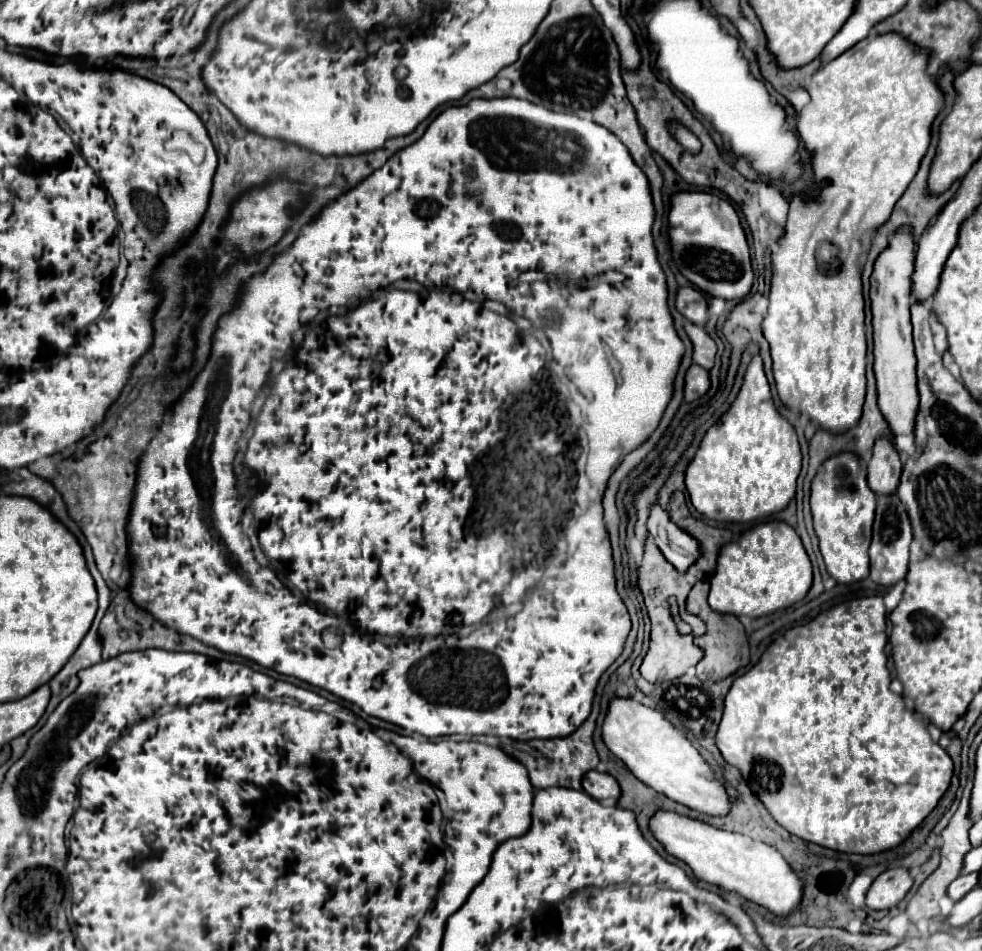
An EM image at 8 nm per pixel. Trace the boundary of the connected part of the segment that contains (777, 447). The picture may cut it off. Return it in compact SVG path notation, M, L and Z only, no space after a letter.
M754 356L746 370L744 384L736 402L724 414L722 424L706 432L694 460L686 468L686 488L688 488L690 500L702 516L716 522L742 524L742 522L766 520L786 510L788 504L796 498L796 480L800 476L800 468L802 468L802 454L800 454L798 436L794 428L776 412L774 400L770 394L770 384L762 370L760 356Z

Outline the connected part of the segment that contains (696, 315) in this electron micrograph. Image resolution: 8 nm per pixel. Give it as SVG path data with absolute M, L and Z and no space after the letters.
M678 288L676 308L690 322L704 326L708 322L708 298L696 288Z

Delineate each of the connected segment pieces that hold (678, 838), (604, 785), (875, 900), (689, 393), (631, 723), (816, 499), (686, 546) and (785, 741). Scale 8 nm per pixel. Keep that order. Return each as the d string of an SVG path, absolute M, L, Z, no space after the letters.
M656 812L652 816L650 828L654 836L664 844L666 852L684 860L698 880L716 884L730 892L738 892L778 916L792 912L796 908L796 902L800 902L802 898L800 880L796 878L796 874L792 874L788 862L776 848L760 840L718 830L702 820L680 816L674 812Z
M598 770L584 774L582 788L596 800L618 800L622 794L616 778L612 778L606 772L598 772Z
M892 868L882 872L866 894L866 906L872 910L894 908L912 888L912 878L906 868Z
M692 364L686 374L686 386L684 386L684 400L694 402L700 396L704 396L710 390L710 374L708 370L700 368L698 364Z
M614 698L604 718L602 738L610 752L618 756L636 778L640 778L656 792L662 792L670 800L712 816L726 814L730 810L730 800L724 784L714 778L712 768L688 742L686 732L674 728L660 712L634 700Z
M838 454L824 462L824 470L812 480L810 508L814 532L820 540L820 552L830 576L840 584L854 584L868 578L868 546L872 538L876 494L868 488L866 472L860 468L860 460L854 454Z
M654 504L650 510L648 532L654 536L654 542L664 554L664 558L678 572L686 572L692 564L698 562L702 554L698 540L692 534L678 528L674 522L670 522L668 512L662 510L658 504Z
M880 595L855 599L854 602L846 602L830 608L828 612L818 614L812 622L796 626L786 634L782 634L780 638L776 638L766 648L760 662L754 668L750 668L744 676L738 676L734 680L726 696L724 714L716 732L716 746L724 762L738 768L740 776L746 780L752 794L756 794L758 800L766 806L770 816L790 834L836 852L878 854L900 846L912 834L912 830L920 826L920 822L934 810L942 794L948 790L954 770L950 756L936 742L932 742L926 726L918 722L910 710L906 710L902 696L890 690L890 672L886 668L884 646L886 646L886 610Z

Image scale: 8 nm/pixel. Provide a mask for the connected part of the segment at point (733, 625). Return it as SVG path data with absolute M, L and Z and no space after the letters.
M702 580L702 582L698 582L690 590L688 600L686 600L686 610L690 614L698 616L700 620L704 620L706 622L706 628L708 628L704 636L694 638L694 644L704 650L704 658L696 666L696 676L698 676L700 682L710 682L710 680L716 682L716 680L722 680L722 678L734 674L736 670L744 668L750 662L750 650L748 650L748 638L746 638L744 626L740 624L738 618L724 616L724 614L716 614L708 606L708 590L710 590L710 582L708 580Z

